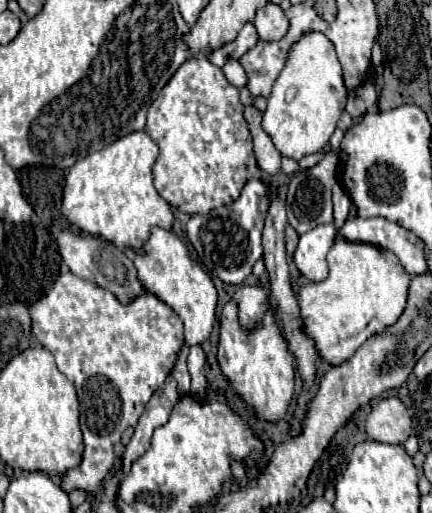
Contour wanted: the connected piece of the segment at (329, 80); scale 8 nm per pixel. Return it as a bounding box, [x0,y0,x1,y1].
[263,31,347,161]

